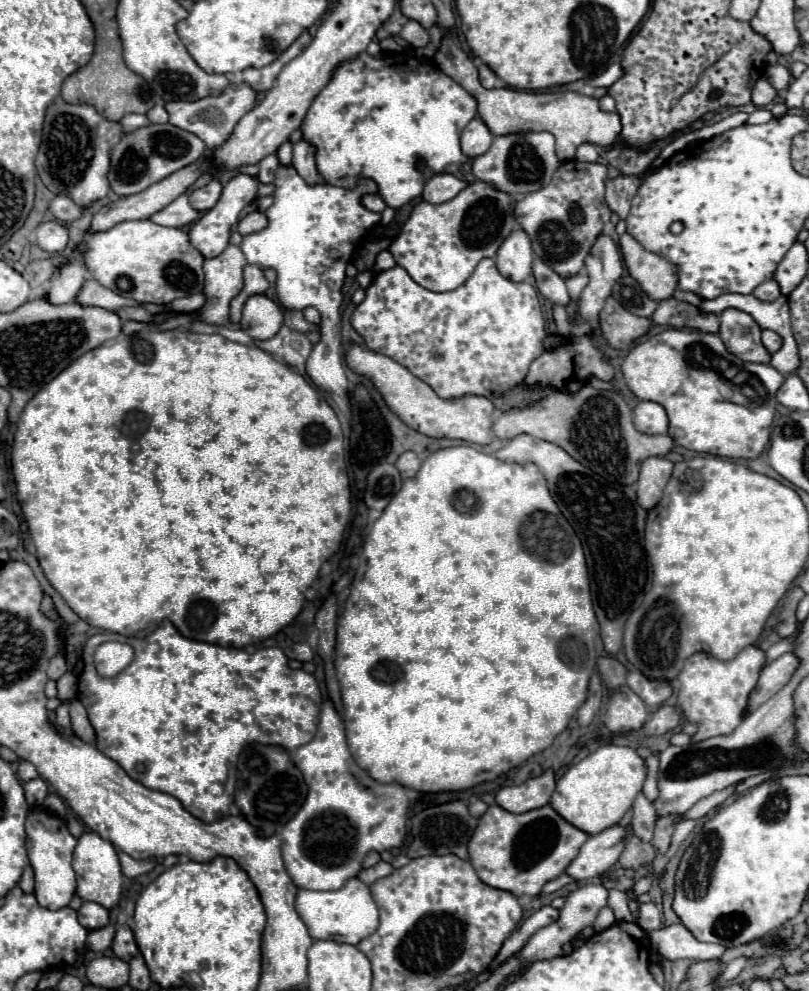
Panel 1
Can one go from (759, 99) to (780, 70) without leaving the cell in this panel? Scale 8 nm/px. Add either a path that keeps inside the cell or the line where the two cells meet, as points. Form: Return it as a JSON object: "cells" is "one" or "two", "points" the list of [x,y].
{"cells":"two","points":[[765,77],[772,84],[772,87],[774,87],[774,89],[777,89],[777,92]]}

